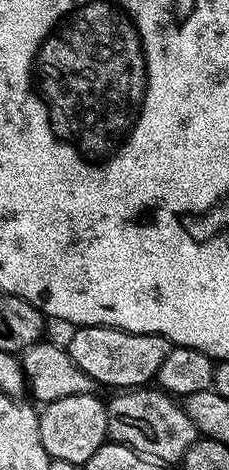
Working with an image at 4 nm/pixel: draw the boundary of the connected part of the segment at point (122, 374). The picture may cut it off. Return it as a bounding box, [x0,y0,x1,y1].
[67,327,170,390]

